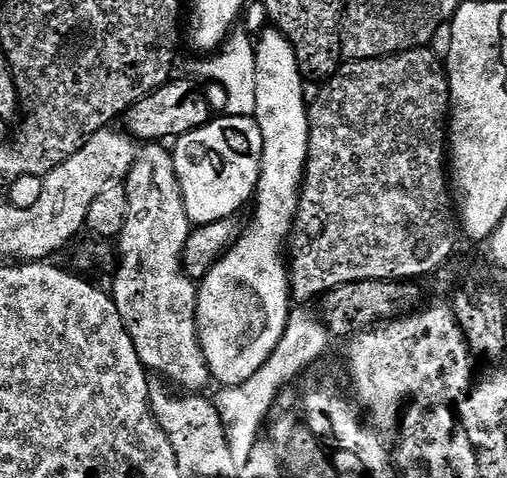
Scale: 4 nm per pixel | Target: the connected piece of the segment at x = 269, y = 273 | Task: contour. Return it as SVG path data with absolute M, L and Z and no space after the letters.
M267 28L262 38L257 38L254 51L256 67L256 103L253 118L262 132L262 174L258 176L258 188L253 198L254 218L246 230L233 238L232 244L218 261L201 278L198 285L198 338L204 351L204 359L210 368L211 378L219 386L239 385L264 363L274 352L286 333L292 310L292 274L288 268L288 242L296 225L300 208L302 183L306 176L306 160L310 154L310 114L308 96L302 90L304 78L296 55L288 39L279 29Z

